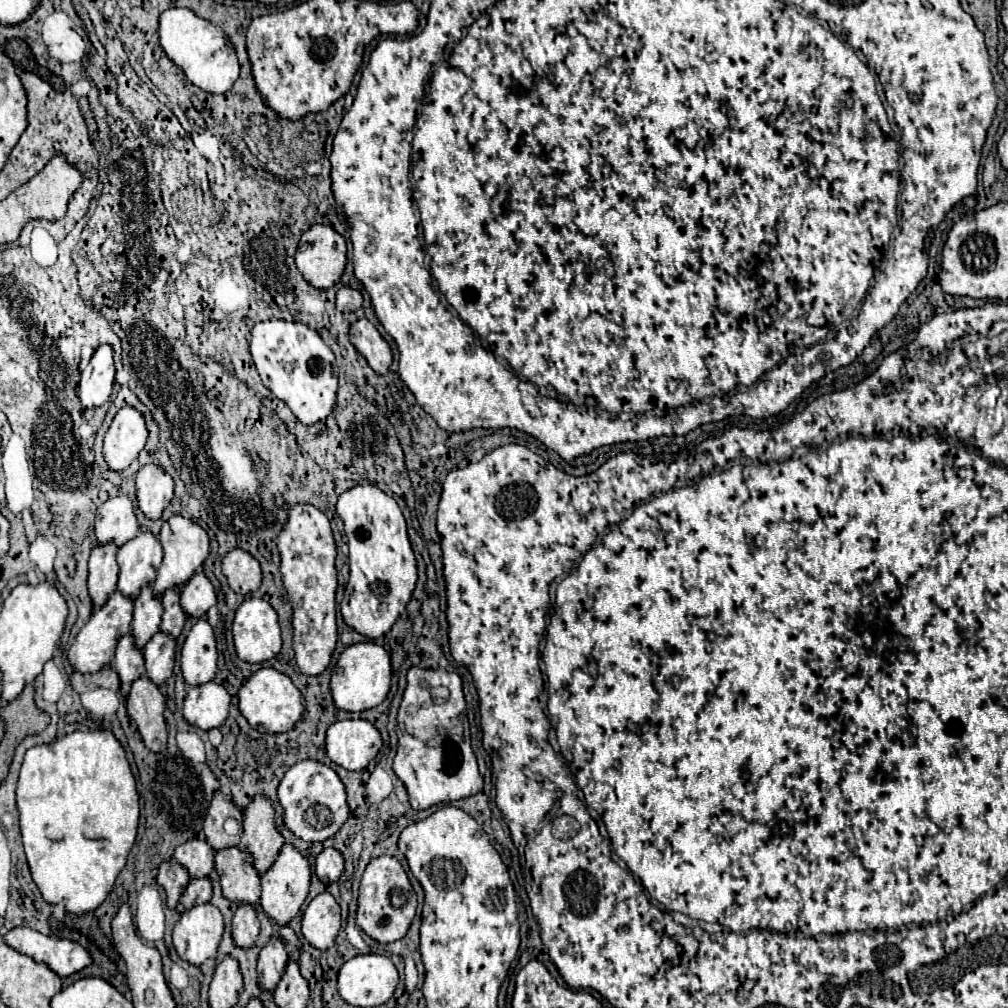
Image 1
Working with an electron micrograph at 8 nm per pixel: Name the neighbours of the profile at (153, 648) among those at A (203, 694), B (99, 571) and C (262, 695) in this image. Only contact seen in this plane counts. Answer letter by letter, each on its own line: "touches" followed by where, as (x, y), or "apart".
A: apart
B: apart
C: apart

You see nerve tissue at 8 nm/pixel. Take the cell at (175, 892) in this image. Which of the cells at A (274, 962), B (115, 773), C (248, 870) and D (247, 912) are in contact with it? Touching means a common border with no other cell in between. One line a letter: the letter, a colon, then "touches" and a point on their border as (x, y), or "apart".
A: apart
B: apart
C: apart
D: apart

